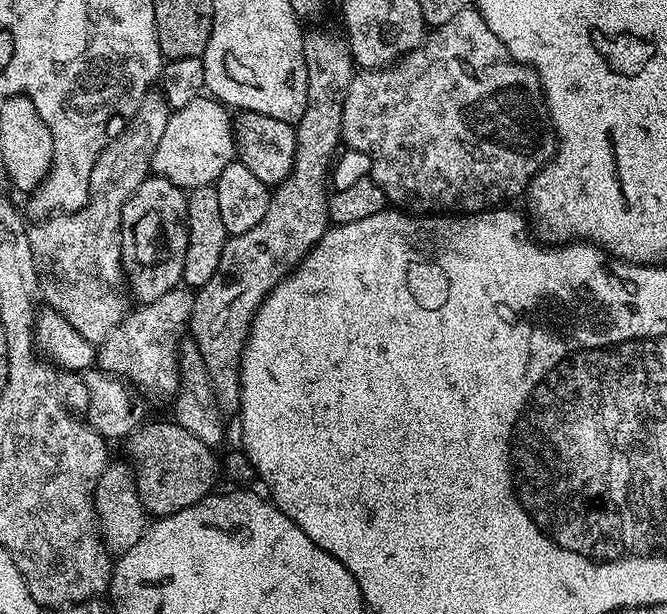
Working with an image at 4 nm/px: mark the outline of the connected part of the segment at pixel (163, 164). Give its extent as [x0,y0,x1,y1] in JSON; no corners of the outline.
[151,94,238,190]

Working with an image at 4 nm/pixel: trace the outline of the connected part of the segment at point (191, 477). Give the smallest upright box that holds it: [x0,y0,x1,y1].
[126,423,218,517]

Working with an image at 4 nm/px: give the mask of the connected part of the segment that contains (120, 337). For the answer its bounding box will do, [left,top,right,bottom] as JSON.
[98,287,194,397]

